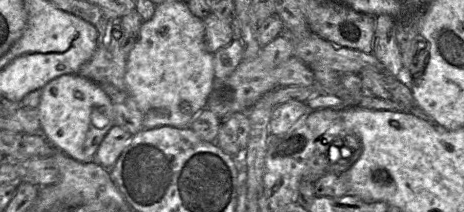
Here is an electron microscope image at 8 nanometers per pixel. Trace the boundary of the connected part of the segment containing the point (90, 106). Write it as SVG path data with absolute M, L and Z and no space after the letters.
M78 74L62 75L42 88L42 95L37 107L42 135L55 147L73 159L87 163L94 159L96 151L108 131L115 125L113 103L101 86Z

